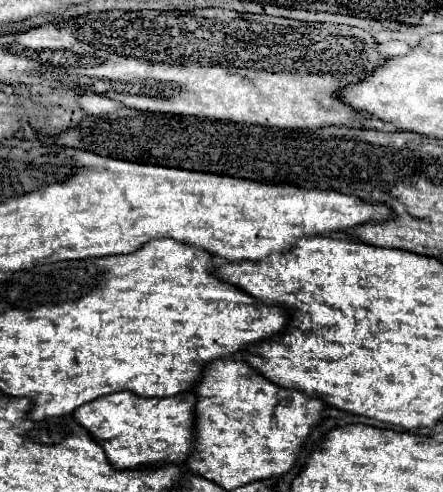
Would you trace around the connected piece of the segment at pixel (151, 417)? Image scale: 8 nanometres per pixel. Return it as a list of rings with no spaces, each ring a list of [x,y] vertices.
[[[130,391],[104,395],[74,411],[74,419],[96,439],[114,469],[144,469],[162,463],[184,463],[194,443],[196,395],[186,391],[176,397],[144,399]]]

